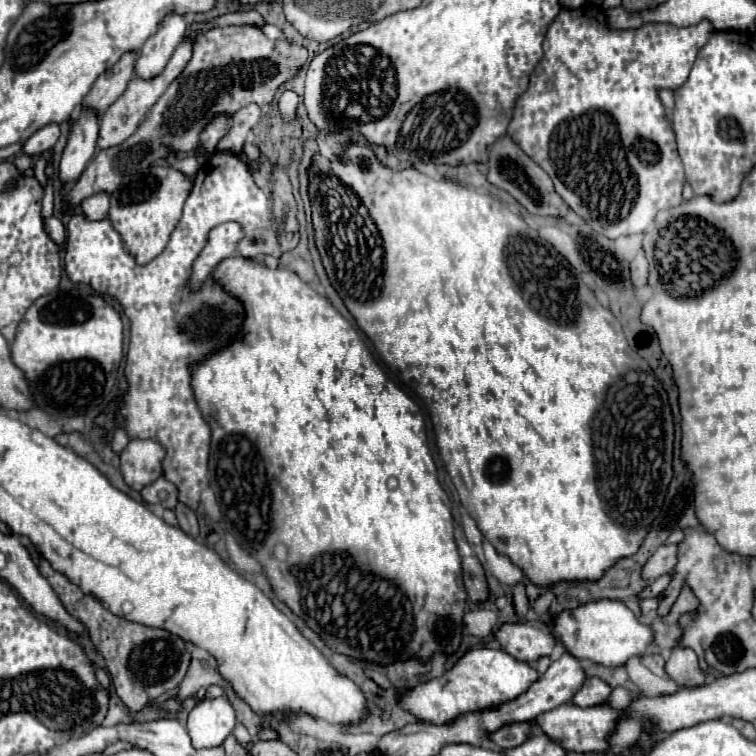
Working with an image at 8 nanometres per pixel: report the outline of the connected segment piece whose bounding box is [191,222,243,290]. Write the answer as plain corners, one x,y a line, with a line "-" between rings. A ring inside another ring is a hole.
237,222
221,224
213,228
209,236
209,244
205,250
199,254
195,266
193,266
193,278
191,278
191,288
197,290
201,282
213,272
213,268
223,260
229,258
237,246
237,242
243,238
243,230

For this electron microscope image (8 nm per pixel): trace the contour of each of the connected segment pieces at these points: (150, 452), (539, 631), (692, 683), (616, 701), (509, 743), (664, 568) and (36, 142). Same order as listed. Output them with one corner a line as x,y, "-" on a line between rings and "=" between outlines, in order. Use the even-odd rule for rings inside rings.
131,440
121,454
121,472
129,488
141,490
153,484
161,474
165,452
155,440
=
505,624
499,628
495,636
507,654
511,654
513,658
521,662
529,662
529,664
535,664
541,656
549,656
559,642
547,624
=
677,646
671,654
671,658
667,660
665,670
667,670
669,678
675,680
679,686
695,688
695,686
705,684
705,674
699,668
699,660
691,648
=
615,688
613,692
611,692
611,698
609,698
609,706
613,706
613,708
619,708
619,710
623,710
623,708
627,708
627,706
631,706
631,702
633,702
633,694
627,690
627,688
=
515,722
515,724
507,724
499,730
495,730
493,734
487,734
487,738
497,744
501,750
511,750
521,746
533,730
533,722
=
677,544
659,546
657,552
649,558
649,562
643,566
643,578
655,580
663,574
669,574
673,572
675,564
677,564
=
47,124
29,136
23,150
25,150
25,154
41,154
41,152
53,148
53,144
58,141
60,135
59,124

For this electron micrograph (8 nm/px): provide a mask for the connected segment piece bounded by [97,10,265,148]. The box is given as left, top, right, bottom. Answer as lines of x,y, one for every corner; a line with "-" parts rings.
243,10
243,12
229,12
229,14
223,14
223,16
215,16
215,18
207,20
207,22
193,22
193,24
189,24
183,42
181,42
181,44
177,46
177,50
173,52
173,56
171,56
169,64
165,66
165,70
163,70
159,76
151,78
151,80
139,80
139,78
135,76
135,78
127,84
127,90
107,108
107,112
105,112
105,114
101,116
101,120
99,120
99,138
97,138
97,146
99,146
99,148
111,148
111,146
117,146
117,144
121,144
123,140
127,140
127,138
137,130
137,126
141,124
141,120
145,118
145,114
151,110
151,106
159,100
159,96
167,90
167,86
183,72
183,68
185,68
187,62
191,60
191,52
193,52
193,42
195,42
195,38
197,38
199,34
203,34
203,32
215,28
215,26
229,26
229,24
253,24
253,26
263,26
265,22
263,22
263,18
261,18
261,14
259,14
257,10

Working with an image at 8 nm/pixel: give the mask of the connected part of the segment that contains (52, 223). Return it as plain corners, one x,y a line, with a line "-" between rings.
51,216
45,224
47,224
47,234
51,236
51,240
55,240
55,244
63,246
67,236
65,236
65,226
61,224
61,220
59,220
59,218
55,218
55,216

